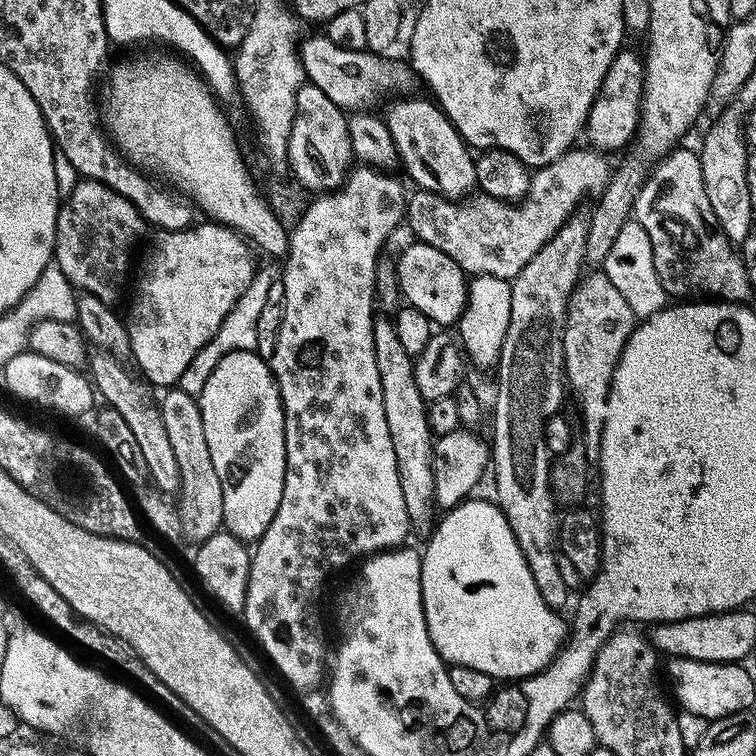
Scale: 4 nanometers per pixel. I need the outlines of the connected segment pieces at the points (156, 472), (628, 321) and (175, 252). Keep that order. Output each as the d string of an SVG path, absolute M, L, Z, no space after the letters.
M93 351L86 365L87 371L90 373L91 383L94 385L99 399L101 396L107 407L122 414L123 421L130 426L131 433L135 435L135 440L142 448L142 455L146 458L149 478L157 488L165 494L179 493L180 467L178 466L178 458L174 458L170 437L166 435L166 426L160 417L157 393L139 375L136 375L137 377L131 376L120 364L123 363L108 352Z
M592 270L587 276L588 273L577 283L568 303L564 323L564 375L567 387L571 391L573 388L580 403L580 420L584 423L583 447L589 457L596 458L603 442L608 391L612 389L620 355L632 337L638 318L603 271Z
M196 222L176 232L159 233L160 237L153 242L152 253L148 256L148 268L142 269L136 280L136 293L132 296L128 316L126 312L131 359L140 363L139 371L143 379L160 390L179 385L180 375L191 359L218 334L224 321L233 315L232 307L251 284L254 273L253 249L245 237L224 224L203 223Z

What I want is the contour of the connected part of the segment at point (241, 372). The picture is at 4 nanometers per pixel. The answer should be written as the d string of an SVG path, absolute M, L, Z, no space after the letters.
M256 350L226 354L198 398L210 459L222 481L224 528L245 542L259 540L274 522L286 478L284 403L271 363L259 354Z

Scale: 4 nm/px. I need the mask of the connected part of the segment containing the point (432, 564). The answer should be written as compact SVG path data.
M466 499L461 504L456 505L456 507L447 509L441 515L444 517L439 517L432 534L427 537L426 543L428 545L422 548L420 585L422 586L422 606L424 607L426 626L428 627L433 650L449 665L461 664L462 666L470 666L474 670L482 670L482 674L490 674L497 681L504 680L500 682L519 682L525 676L532 676L535 672L541 672L551 660L557 659L559 652L556 651L559 648L561 651L565 647L570 635L570 628L566 623L565 617L563 620L560 617L561 613L557 609L546 606L546 602L542 602L542 594L538 594L538 585L534 583L534 574L530 574L530 566L526 562L526 558L514 538L514 530L510 530L510 526L506 522L504 512L499 504L491 499L488 499L489 501L476 499Z

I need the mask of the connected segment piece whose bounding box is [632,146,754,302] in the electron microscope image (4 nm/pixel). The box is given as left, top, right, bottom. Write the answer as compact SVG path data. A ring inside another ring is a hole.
M684 147L669 152L649 171L632 207L635 220L650 234L654 270L658 270L658 278L669 297L748 302L754 289L743 255L716 221L710 198L706 196L706 182L702 180L699 151L691 152Z

